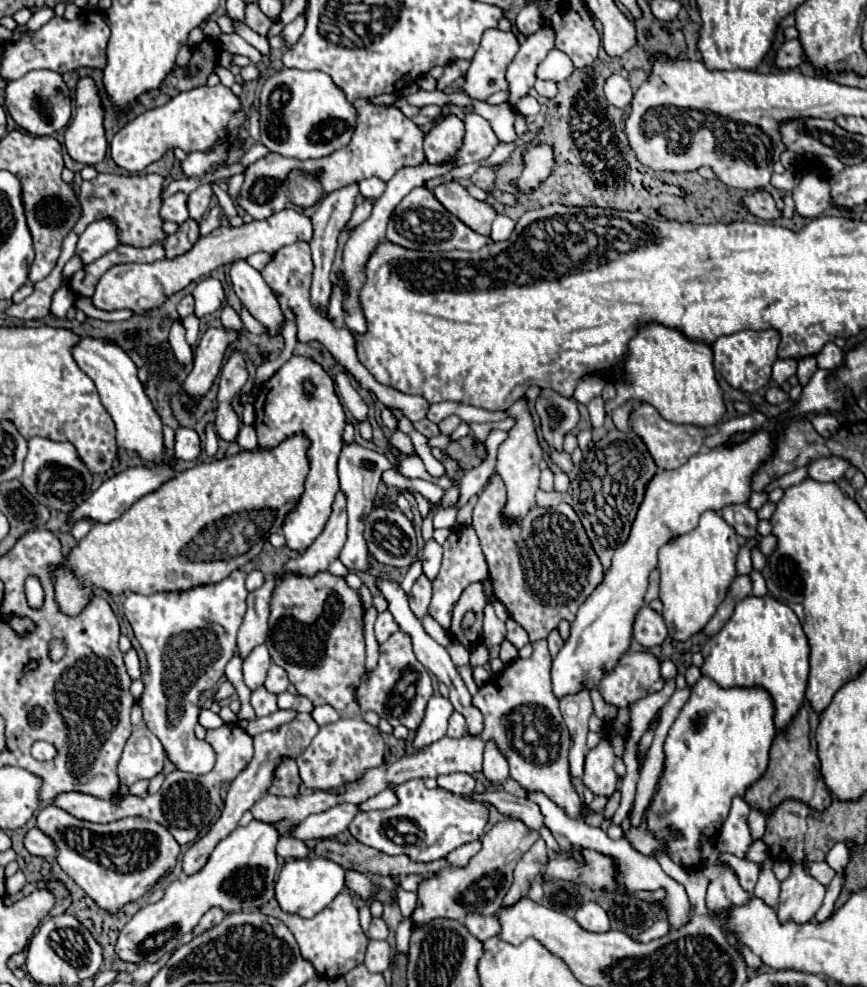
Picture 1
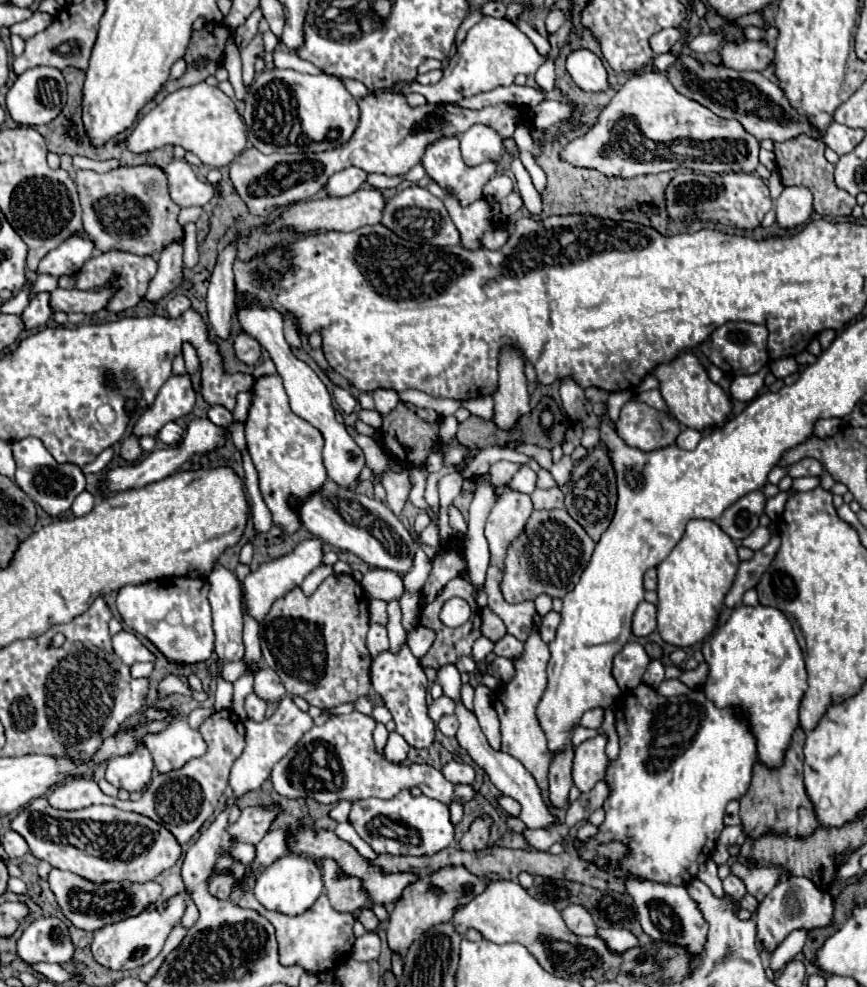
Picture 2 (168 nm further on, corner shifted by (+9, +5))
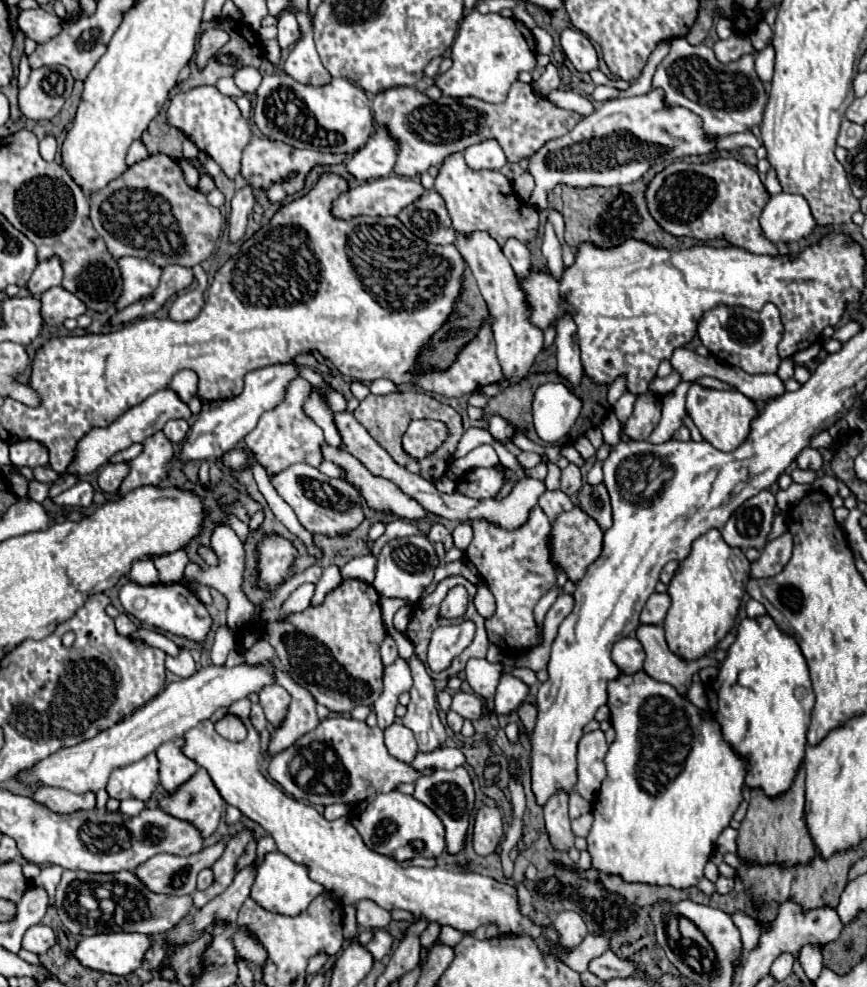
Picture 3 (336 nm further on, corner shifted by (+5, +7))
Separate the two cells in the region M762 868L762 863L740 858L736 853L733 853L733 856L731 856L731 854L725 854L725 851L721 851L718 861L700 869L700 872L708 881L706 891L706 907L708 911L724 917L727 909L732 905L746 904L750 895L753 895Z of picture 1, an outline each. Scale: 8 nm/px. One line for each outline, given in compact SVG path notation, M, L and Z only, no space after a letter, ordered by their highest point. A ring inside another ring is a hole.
M721 851L718 861L729 864L738 876L743 890L746 890L749 895L753 895L755 885L757 885L759 879L759 873L762 872L762 863L740 858L736 853L731 856L731 854L725 854L725 851Z
M723 861L706 865L700 869L708 881L706 907L708 911L724 917L732 905L746 904L750 895L743 890L734 869Z

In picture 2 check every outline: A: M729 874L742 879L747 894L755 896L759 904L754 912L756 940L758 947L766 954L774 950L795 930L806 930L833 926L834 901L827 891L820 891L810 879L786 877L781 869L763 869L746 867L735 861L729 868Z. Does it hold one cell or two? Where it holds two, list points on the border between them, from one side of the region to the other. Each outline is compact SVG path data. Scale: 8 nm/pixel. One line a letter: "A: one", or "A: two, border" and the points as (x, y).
A: two, border (785, 876), (772, 888), (759, 902)

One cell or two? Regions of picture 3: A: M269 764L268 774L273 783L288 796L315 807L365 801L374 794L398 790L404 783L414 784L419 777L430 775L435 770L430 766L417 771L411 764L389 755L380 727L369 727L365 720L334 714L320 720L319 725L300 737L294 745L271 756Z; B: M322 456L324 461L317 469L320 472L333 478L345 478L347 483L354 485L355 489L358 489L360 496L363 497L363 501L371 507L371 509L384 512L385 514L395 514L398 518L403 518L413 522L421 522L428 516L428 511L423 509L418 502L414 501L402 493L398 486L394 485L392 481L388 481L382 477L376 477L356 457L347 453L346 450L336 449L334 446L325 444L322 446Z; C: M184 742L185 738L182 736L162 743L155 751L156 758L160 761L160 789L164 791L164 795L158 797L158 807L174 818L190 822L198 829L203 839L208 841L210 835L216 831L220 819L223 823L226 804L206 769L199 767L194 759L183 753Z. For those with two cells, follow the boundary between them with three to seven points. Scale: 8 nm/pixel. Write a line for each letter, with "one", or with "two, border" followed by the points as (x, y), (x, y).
A: one
B: two, border (324, 460), (332, 460), (342, 469), (344, 476)
C: two, border (199, 767), (188, 780), (182, 782), (175, 789), (164, 791)

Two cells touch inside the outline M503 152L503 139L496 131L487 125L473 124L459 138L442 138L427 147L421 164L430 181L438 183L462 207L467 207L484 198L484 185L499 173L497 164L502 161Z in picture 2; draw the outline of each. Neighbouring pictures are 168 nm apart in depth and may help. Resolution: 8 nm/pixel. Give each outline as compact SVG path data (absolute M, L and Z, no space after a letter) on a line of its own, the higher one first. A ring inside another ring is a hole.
M473 124L468 131L459 136L459 147L464 162L469 167L483 165L487 162L502 161L503 139L499 138L491 127Z
M442 138L427 147L421 164L426 171L428 179L435 181L440 187L448 191L448 195L459 201L462 207L470 206L472 203L483 199L484 193L482 193L482 190L484 185L499 173L496 162L487 162L475 167L466 165L461 156L459 138Z

